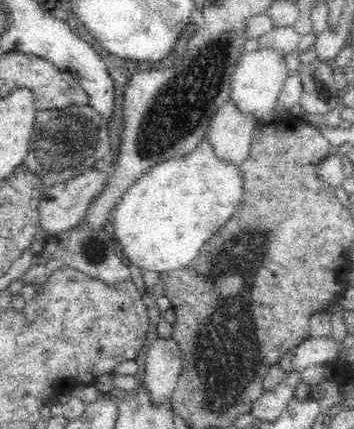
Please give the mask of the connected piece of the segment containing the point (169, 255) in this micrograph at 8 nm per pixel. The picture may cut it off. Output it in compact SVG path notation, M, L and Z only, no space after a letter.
M202 138L191 150L178 157L168 157L148 167L142 175L123 191L112 212L114 235L128 259L144 272L151 274L160 271L182 269L191 263L204 246L212 238L212 234L220 229L236 211L244 189L244 170L238 162L220 158L214 152L212 142Z

